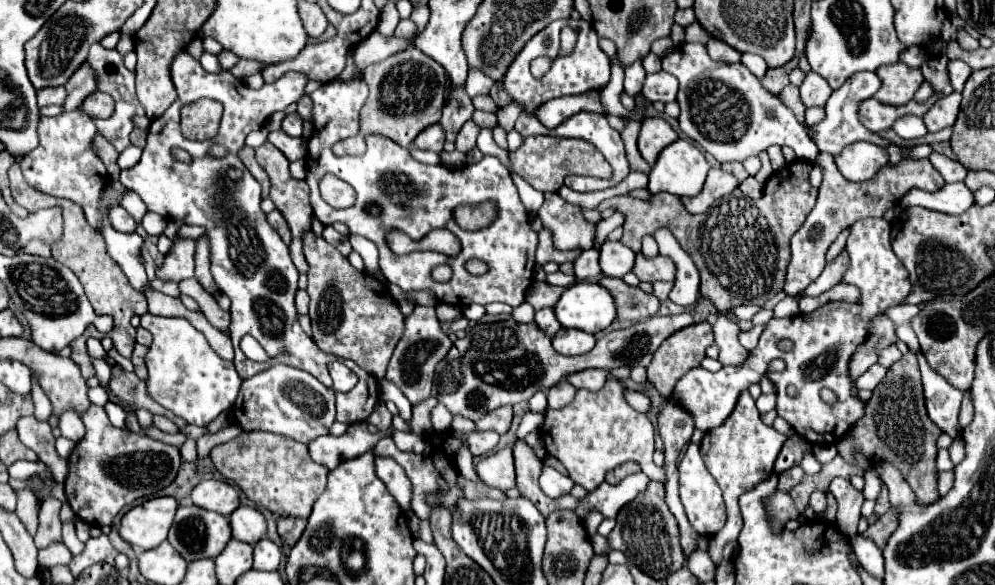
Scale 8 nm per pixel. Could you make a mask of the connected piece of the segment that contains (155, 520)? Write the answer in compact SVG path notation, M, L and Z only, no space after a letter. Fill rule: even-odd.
M172 496L152 498L124 514L120 524L120 536L142 550L156 548L166 540L168 530L174 522L178 502Z

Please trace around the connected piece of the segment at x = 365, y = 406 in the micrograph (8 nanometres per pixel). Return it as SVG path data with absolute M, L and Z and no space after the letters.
M344 360L344 364L350 370L354 370L354 374L358 374L358 384L348 394L342 394L342 392L336 394L336 410L338 410L336 420L344 424L354 424L370 416L380 396L378 396L378 384L374 384L372 374L362 370L352 360Z

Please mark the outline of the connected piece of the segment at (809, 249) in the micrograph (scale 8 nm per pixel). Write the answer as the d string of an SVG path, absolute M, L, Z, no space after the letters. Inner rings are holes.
M820 152L812 164L818 164L822 168L824 180L822 180L814 210L808 214L808 218L800 226L800 230L792 236L792 260L790 260L788 276L786 276L786 284L784 284L784 292L790 296L796 296L798 292L802 292L808 284L812 284L822 274L822 270L826 266L826 260L824 260L826 250L830 248L830 244L838 238L838 234L844 228L848 228L850 224L854 224L860 218L884 216L884 212L894 208L900 202L900 198L906 192L910 192L912 188L934 192L946 184L942 174L930 164L930 160L904 158L896 166L886 164L874 178L870 178L866 182L846 180L840 174L840 170L834 166L832 156L826 152Z

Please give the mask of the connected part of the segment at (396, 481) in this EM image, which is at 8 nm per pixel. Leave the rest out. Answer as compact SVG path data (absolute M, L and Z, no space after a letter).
M376 458L376 474L378 478L388 486L390 494L398 500L402 510L410 510L410 498L412 498L412 486L406 478L404 470L392 460L392 458Z

